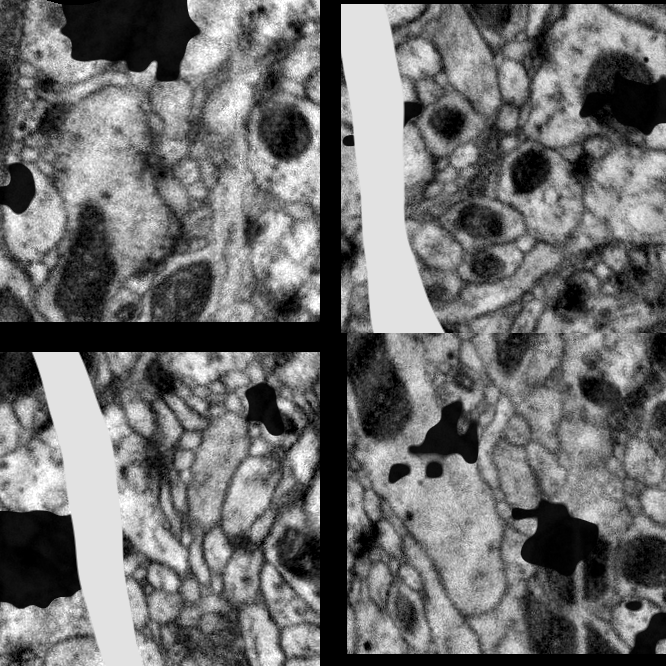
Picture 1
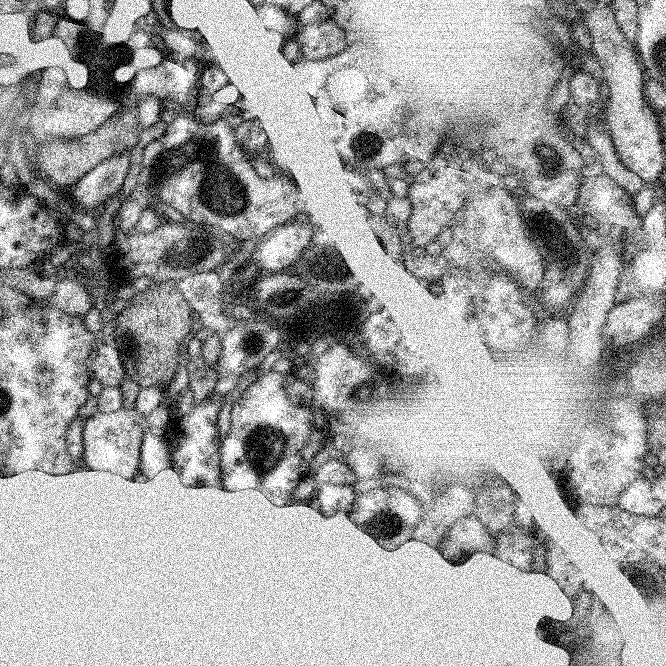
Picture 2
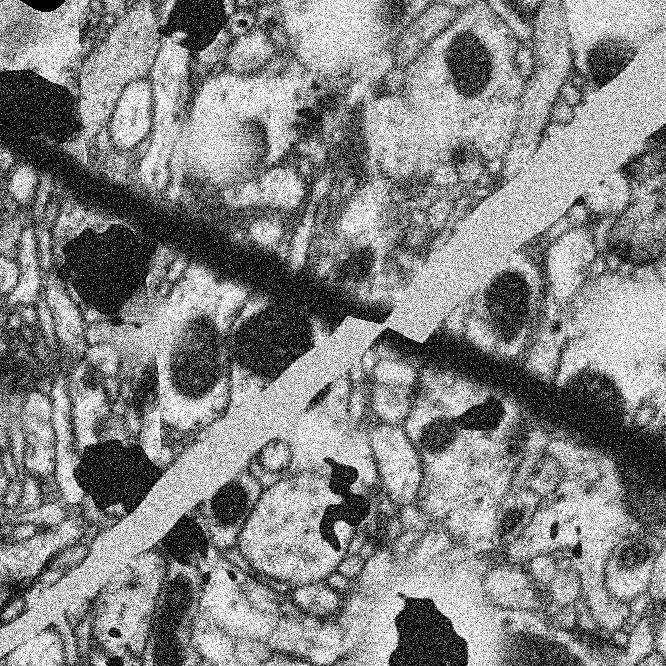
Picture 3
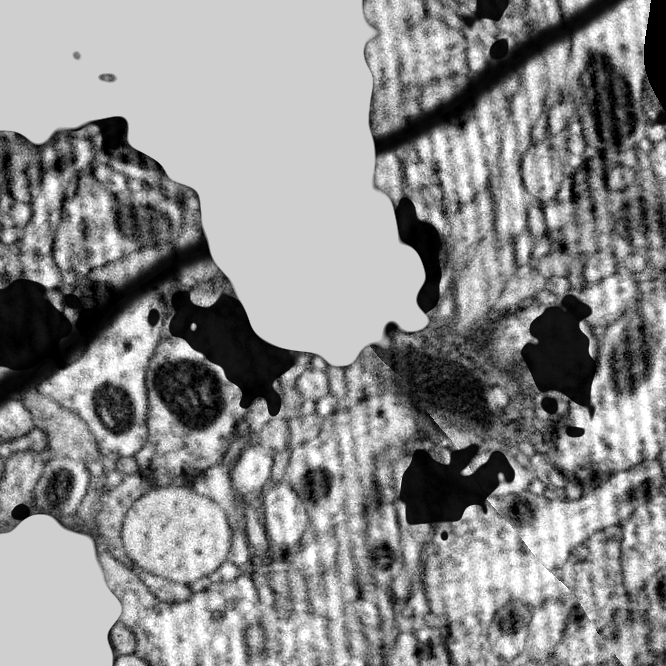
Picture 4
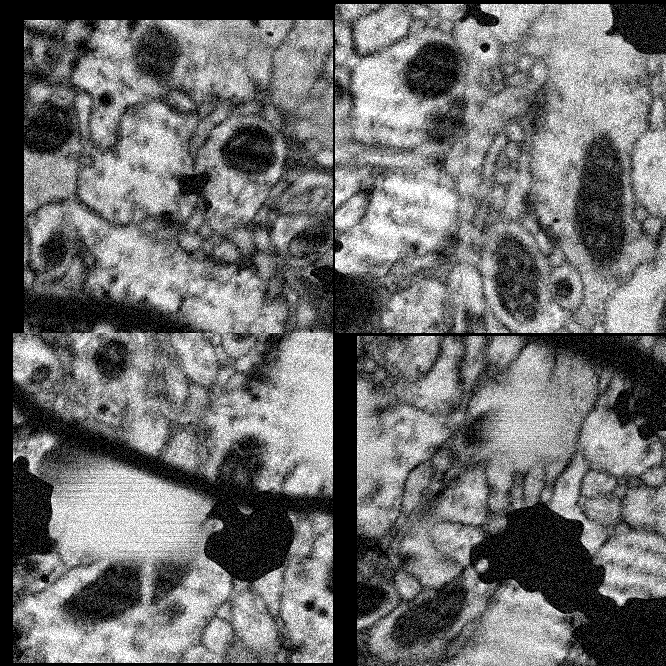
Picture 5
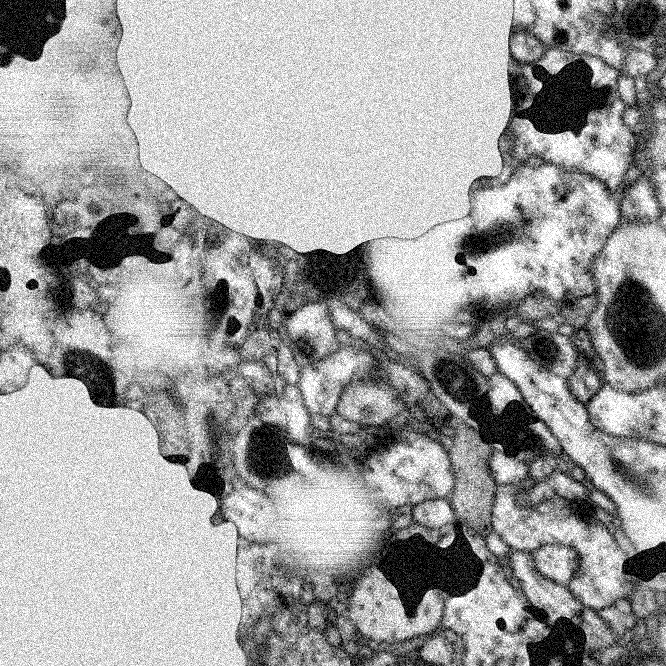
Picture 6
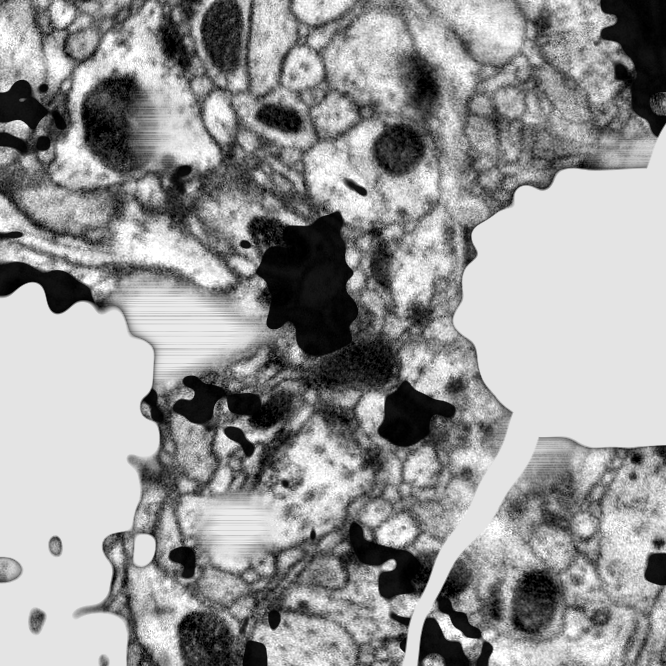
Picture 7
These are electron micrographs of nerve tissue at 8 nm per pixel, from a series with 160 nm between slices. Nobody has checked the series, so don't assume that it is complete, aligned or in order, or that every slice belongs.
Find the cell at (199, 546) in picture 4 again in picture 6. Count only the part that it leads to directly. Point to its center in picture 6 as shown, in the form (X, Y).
(391, 603)

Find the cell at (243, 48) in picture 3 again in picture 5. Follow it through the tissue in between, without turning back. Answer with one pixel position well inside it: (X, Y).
(389, 24)

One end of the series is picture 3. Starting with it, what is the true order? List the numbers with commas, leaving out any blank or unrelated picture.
3, 4, 2, 7, 1, 5, 6

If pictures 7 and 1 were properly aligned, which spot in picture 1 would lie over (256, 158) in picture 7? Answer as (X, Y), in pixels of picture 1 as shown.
(493, 144)

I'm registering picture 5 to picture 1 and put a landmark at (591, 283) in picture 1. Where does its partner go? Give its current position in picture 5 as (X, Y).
(197, 273)

